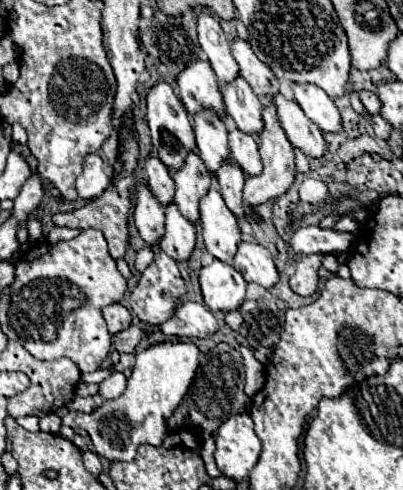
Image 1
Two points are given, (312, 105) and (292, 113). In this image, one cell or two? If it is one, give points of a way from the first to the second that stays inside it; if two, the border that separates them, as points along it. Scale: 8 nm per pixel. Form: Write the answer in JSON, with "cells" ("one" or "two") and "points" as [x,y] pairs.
{"cells":"two","points":[[294,100],[303,109],[305,115],[313,123],[316,123],[324,134]]}

